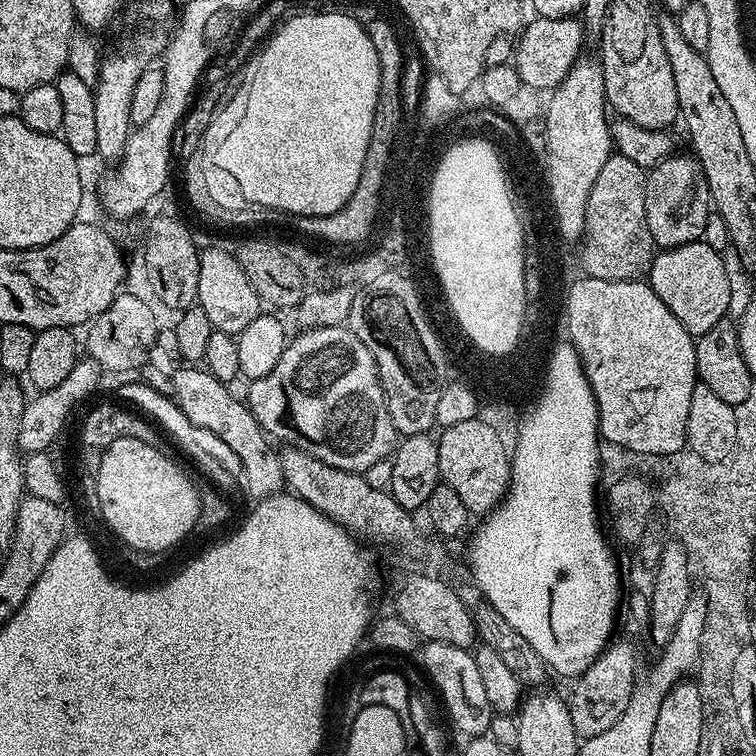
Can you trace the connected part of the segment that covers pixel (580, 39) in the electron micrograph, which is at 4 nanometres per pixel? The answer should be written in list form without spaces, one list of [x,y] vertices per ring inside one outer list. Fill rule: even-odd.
[[[536,16],[529,24],[527,21],[514,44],[514,66],[520,75],[521,85],[525,89],[556,88],[576,61],[581,59],[580,47],[584,44],[584,36],[586,37],[585,25],[576,18],[559,20]]]

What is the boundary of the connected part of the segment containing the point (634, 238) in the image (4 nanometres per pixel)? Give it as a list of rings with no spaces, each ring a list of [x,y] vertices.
[[[613,154],[598,173],[589,205],[588,245],[585,245],[588,269],[596,276],[610,278],[612,282],[644,280],[652,269],[654,245],[646,222],[645,179],[645,169],[619,154]]]

